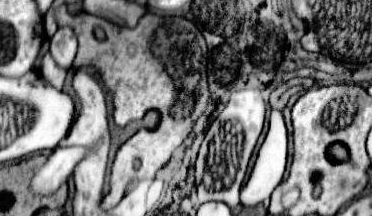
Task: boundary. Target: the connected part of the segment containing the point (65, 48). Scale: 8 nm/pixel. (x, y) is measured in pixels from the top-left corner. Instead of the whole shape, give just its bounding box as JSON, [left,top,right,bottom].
[51,26,78,68]

